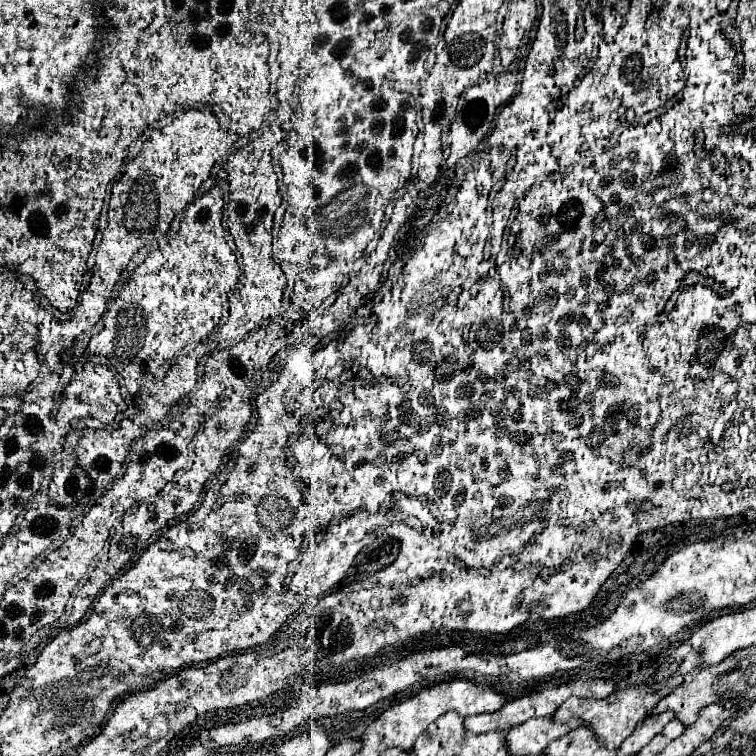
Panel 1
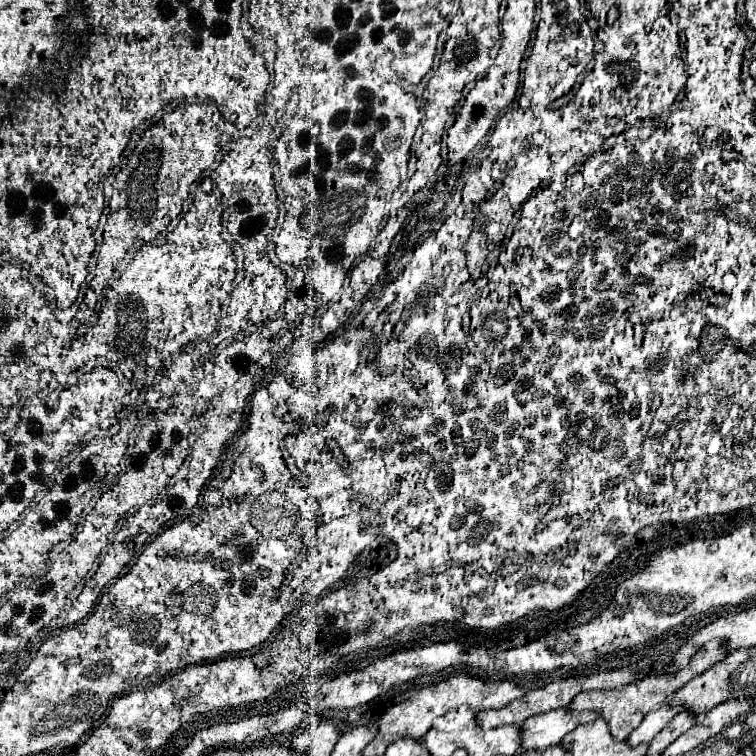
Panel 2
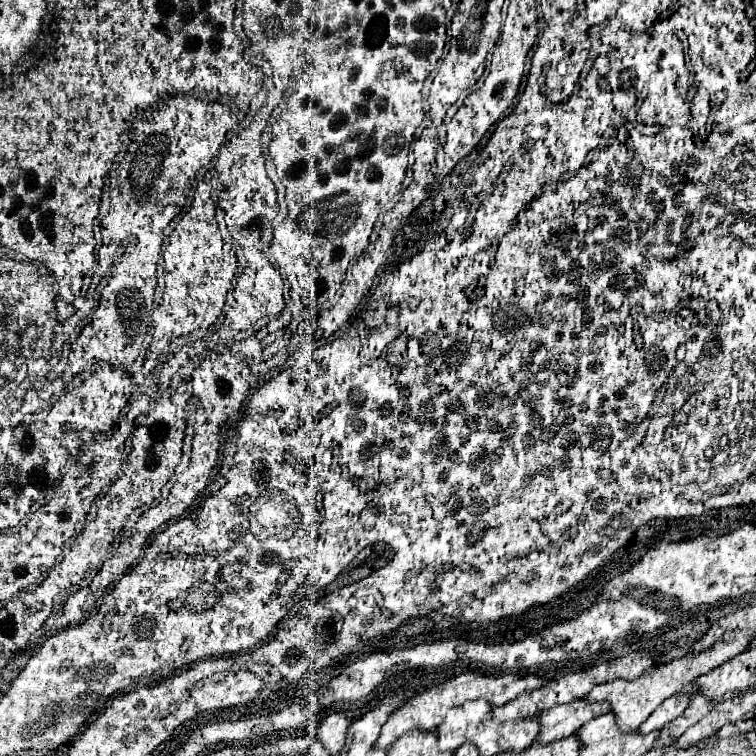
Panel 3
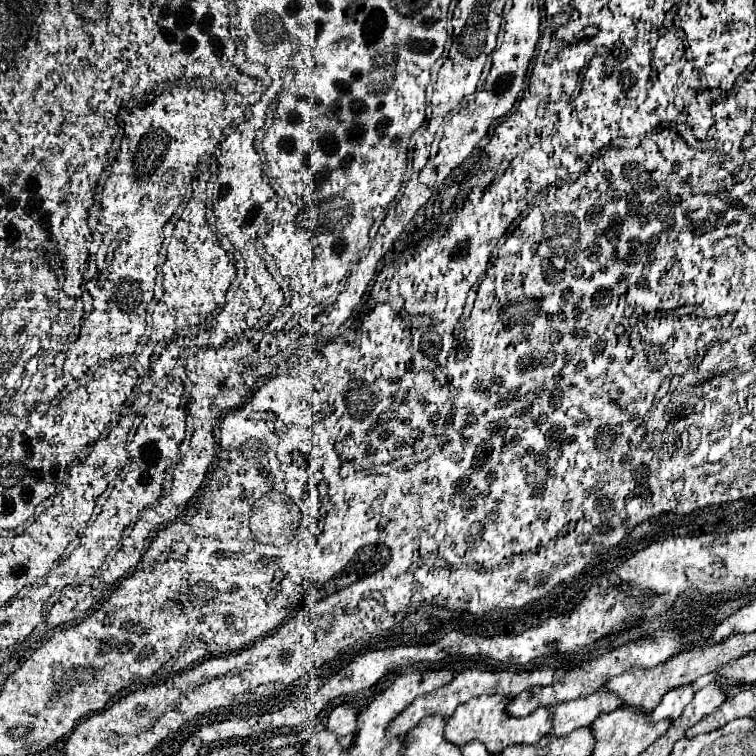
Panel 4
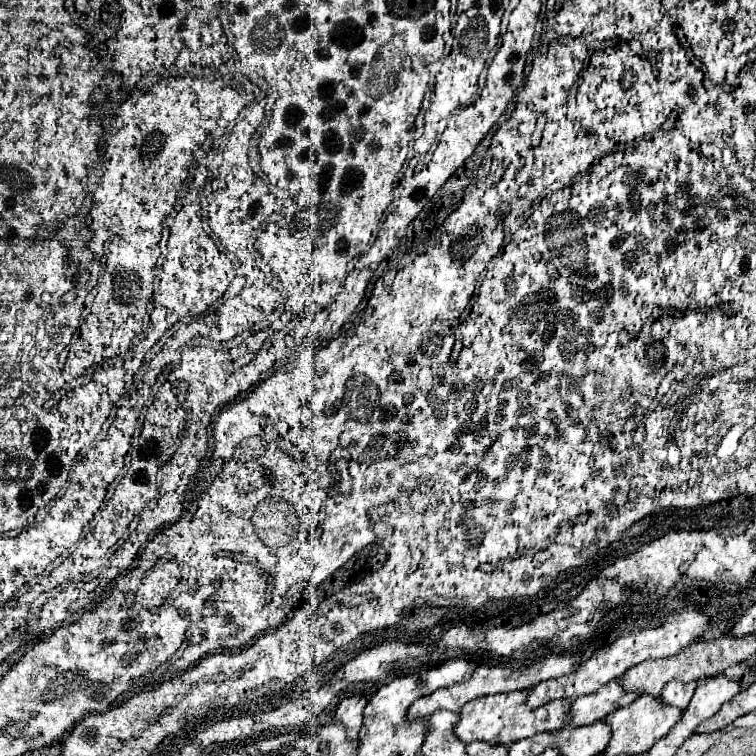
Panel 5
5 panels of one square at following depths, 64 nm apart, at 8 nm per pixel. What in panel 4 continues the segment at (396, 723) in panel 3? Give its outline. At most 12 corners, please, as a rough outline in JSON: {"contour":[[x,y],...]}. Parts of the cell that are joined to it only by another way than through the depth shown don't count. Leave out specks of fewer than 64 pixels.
{"contour":[[468,670],[416,698],[386,728],[404,736],[424,716],[452,716],[458,704],[552,684],[554,670]]}

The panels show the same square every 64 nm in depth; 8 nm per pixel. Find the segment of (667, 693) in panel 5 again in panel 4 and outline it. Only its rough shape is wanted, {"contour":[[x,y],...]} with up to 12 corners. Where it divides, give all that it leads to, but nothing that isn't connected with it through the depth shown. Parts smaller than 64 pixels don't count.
{"contour":[[690,686],[668,692],[652,712],[652,722],[674,720],[692,702]]}

